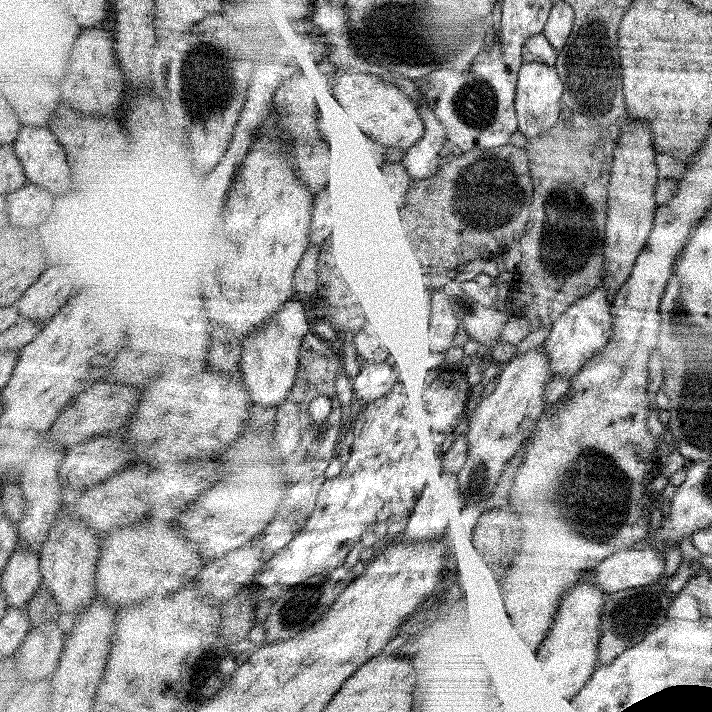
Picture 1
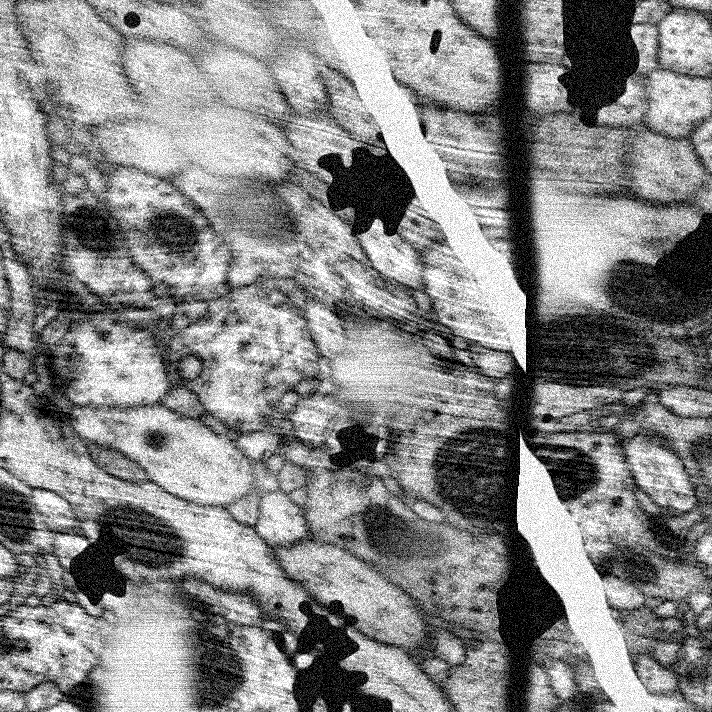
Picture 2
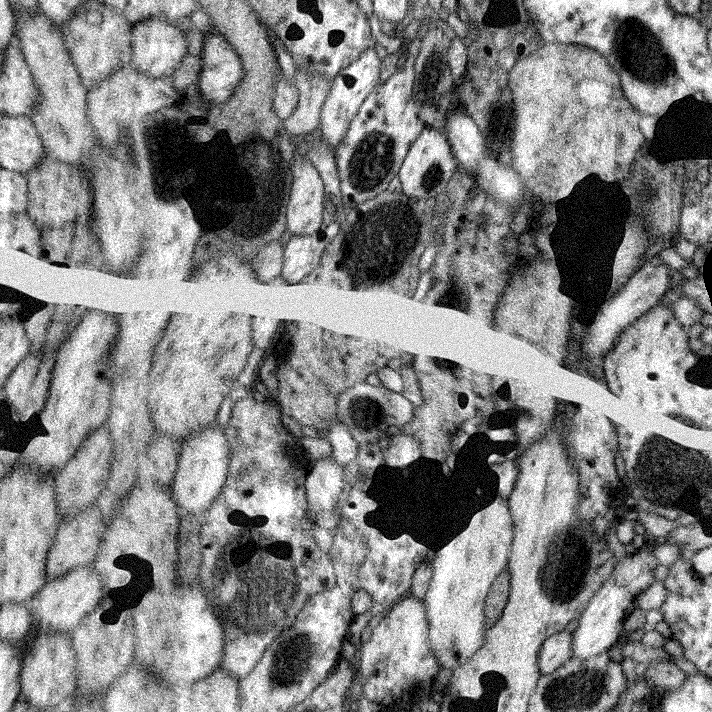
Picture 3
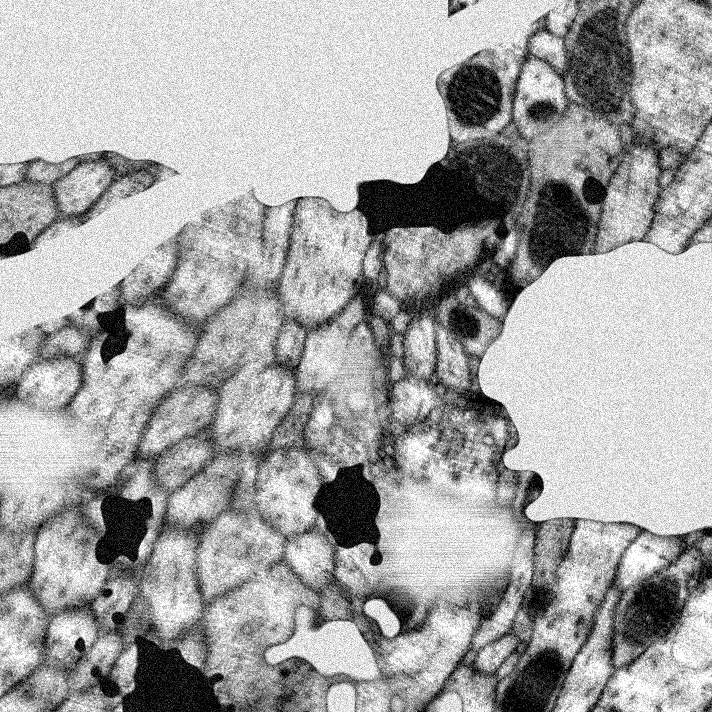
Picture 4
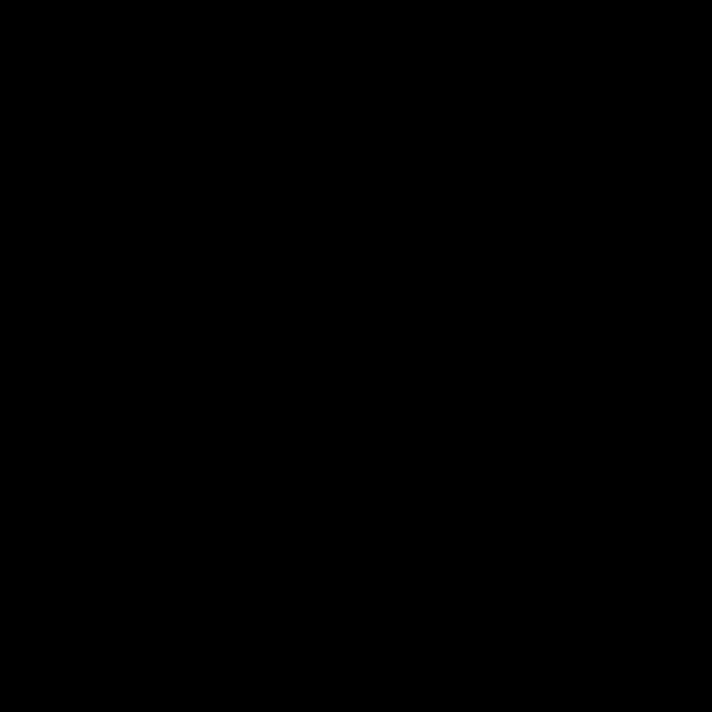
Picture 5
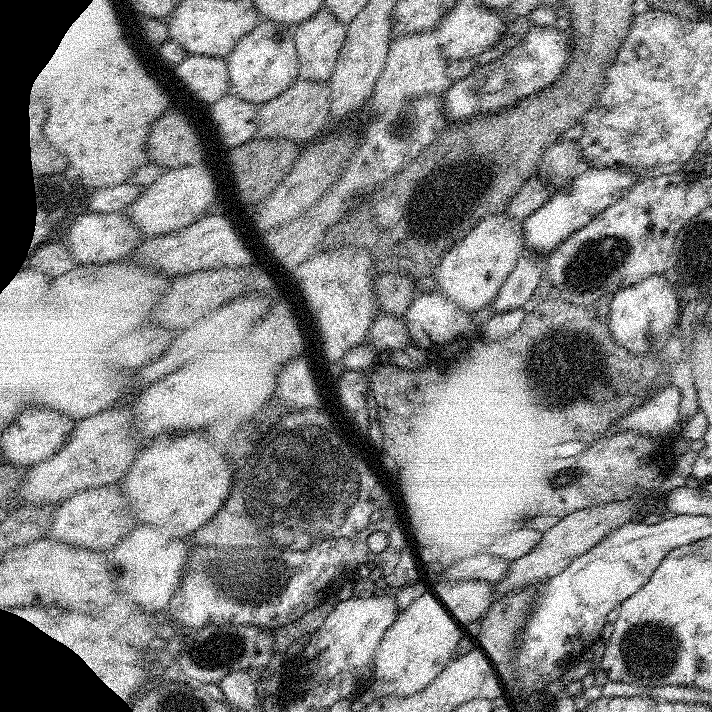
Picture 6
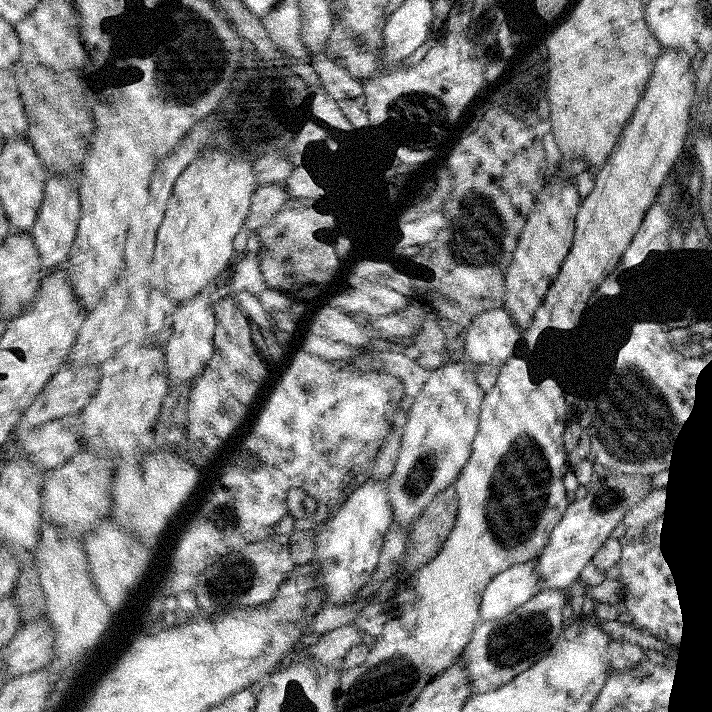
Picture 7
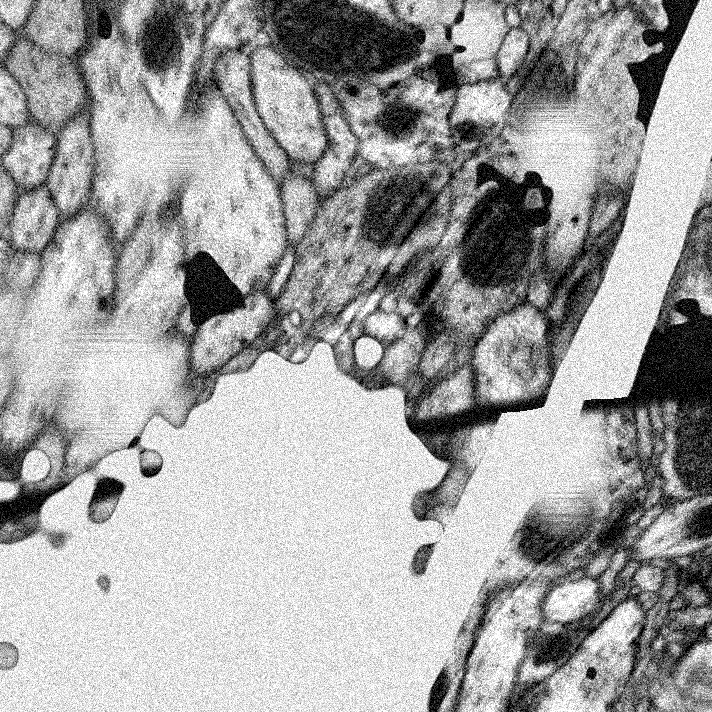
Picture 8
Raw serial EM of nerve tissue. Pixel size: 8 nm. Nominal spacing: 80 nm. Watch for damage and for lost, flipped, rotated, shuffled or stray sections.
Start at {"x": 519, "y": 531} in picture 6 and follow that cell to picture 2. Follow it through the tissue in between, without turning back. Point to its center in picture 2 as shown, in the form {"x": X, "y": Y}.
{"x": 279, "y": 524}

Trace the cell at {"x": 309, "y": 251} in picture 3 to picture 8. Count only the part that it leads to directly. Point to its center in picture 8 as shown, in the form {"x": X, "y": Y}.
{"x": 329, "y": 174}

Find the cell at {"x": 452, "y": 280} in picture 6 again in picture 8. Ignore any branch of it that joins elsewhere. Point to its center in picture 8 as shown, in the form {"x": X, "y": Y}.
{"x": 287, "y": 104}

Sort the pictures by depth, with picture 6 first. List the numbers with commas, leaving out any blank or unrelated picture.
6, 3, 2, 7, 4, 1, 8

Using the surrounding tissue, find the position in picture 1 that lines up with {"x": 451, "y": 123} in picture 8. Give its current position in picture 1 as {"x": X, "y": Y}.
{"x": 517, "y": 103}

